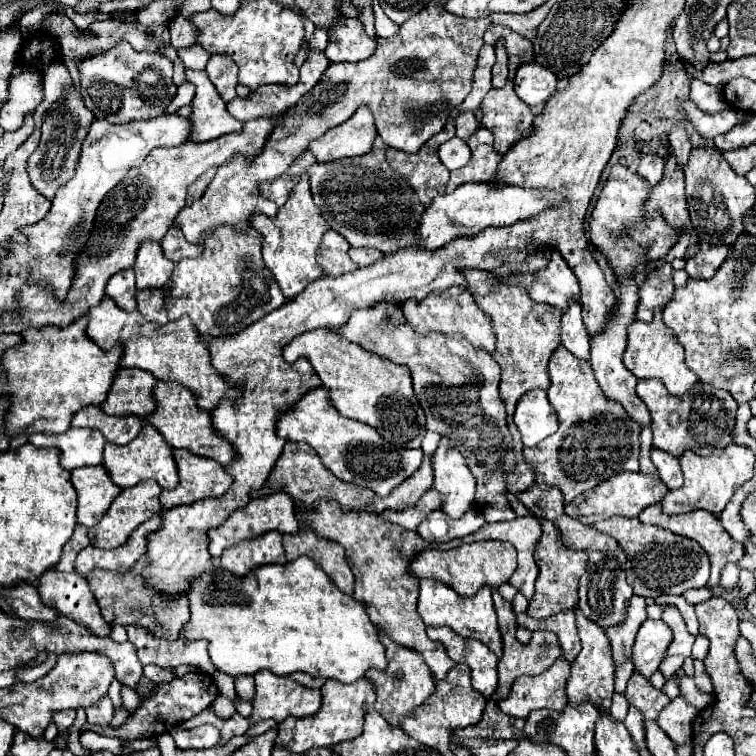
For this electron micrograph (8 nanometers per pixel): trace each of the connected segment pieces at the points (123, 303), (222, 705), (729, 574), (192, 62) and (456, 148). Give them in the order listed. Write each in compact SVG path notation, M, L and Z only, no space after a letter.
M106 286L106 294L122 308L122 310L136 310L136 288L116 288L116 286Z
M222 694L216 698L216 702L212 704L212 708L214 708L214 712L216 712L220 718L230 718L230 716L236 712L234 704L228 702L228 698L224 698Z
M726 564L726 566L724 566L724 570L722 570L722 574L720 574L720 586L722 586L726 592L734 590L734 586L736 586L736 582L738 582L738 572L740 572L738 564Z
M194 44L194 46L188 46L188 48L178 48L178 58L182 60L182 64L184 64L186 68L204 70L210 54L208 54L202 46Z
M454 136L452 140L444 142L438 150L438 156L442 160L442 164L448 168L448 170L458 170L462 166L468 164L470 160L470 148L466 144L464 138L458 138Z

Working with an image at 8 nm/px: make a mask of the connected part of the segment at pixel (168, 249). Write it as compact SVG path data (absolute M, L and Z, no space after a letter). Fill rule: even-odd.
M172 226L168 230L168 234L162 238L162 248L164 248L164 254L168 254L168 258L172 258L174 262L180 262L182 258L194 258L194 256L202 254L202 246L188 244L182 238L182 232L176 226Z

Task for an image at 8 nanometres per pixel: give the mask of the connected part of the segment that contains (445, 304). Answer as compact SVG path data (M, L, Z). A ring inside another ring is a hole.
M450 288L442 294L430 294L428 298L424 298L420 304L416 304L414 300L404 302L402 308L406 320L420 332L420 334L428 334L428 332L442 332L442 334L466 334L468 342L472 342L472 346L480 348L480 350L488 350L492 354L494 350L494 332L492 332L492 324L490 318L480 310L480 306L476 306L472 294L464 288Z

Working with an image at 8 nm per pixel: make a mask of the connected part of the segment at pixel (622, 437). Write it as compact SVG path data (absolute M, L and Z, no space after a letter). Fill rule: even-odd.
M558 346L550 356L548 372L552 382L548 400L558 414L560 428L538 446L524 448L526 462L534 466L538 482L542 478L544 484L560 488L564 500L572 502L614 474L638 472L640 424L632 422L618 402L604 398L590 364L574 358L564 346Z

